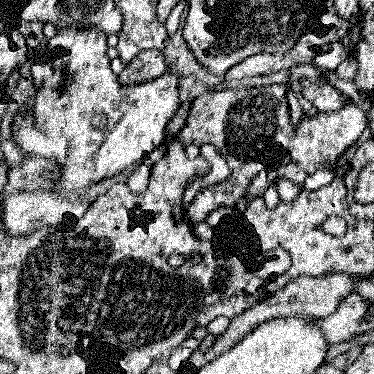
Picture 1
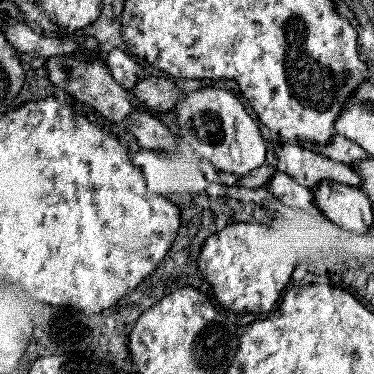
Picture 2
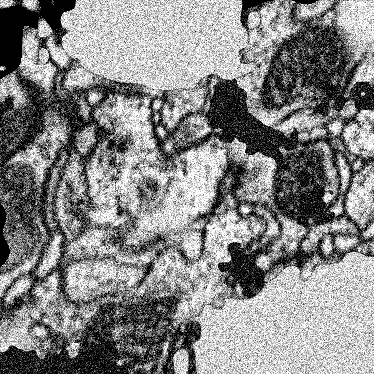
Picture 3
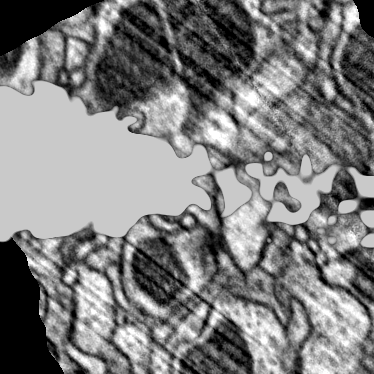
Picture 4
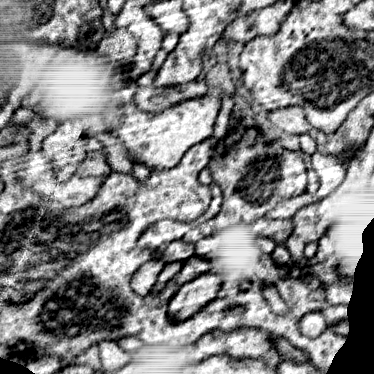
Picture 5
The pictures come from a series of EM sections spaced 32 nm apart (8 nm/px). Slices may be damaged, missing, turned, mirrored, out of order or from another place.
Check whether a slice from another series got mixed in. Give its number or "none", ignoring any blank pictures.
2

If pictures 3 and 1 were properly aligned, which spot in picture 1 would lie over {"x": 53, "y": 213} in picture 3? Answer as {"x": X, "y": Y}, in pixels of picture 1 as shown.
{"x": 2, "y": 141}

